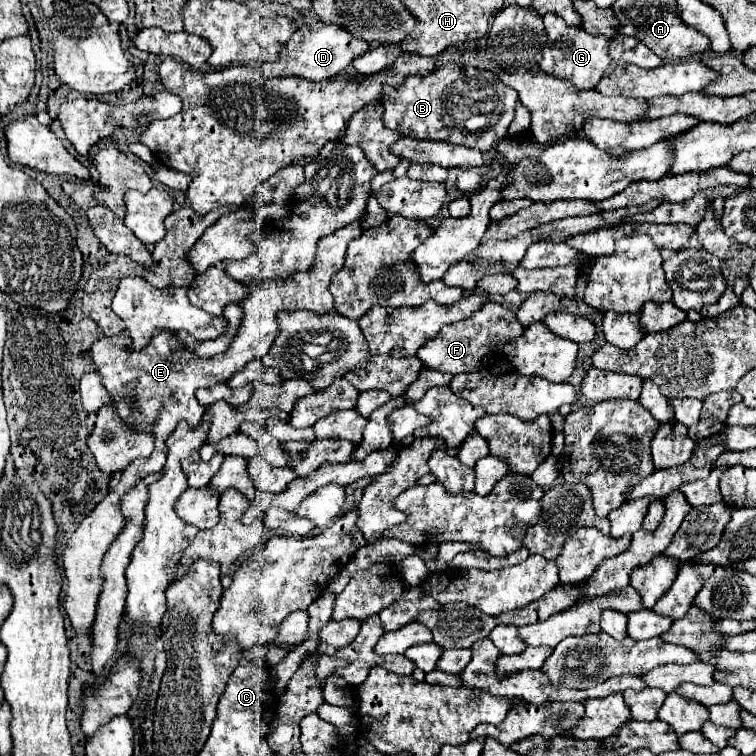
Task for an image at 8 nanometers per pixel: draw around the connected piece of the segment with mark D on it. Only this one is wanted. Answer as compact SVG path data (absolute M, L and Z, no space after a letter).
M320 21L314 23L314 25L302 25L292 37L298 37L298 43L286 45L276 63L264 63L260 67L260 77L262 79L288 77L288 75L298 75L306 81L336 79L338 73L342 73L356 57L364 55L370 49L368 43L352 37L346 29L336 27L336 25L324 25Z

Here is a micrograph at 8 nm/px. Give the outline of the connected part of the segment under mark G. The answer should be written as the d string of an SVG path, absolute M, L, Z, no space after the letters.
M552 13L544 15L544 31L548 35L548 43L542 49L540 69L548 75L556 75L558 79L572 81L580 89L594 89L612 63L612 57L608 53L608 39L588 35L584 29L568 25L564 23L564 19Z

